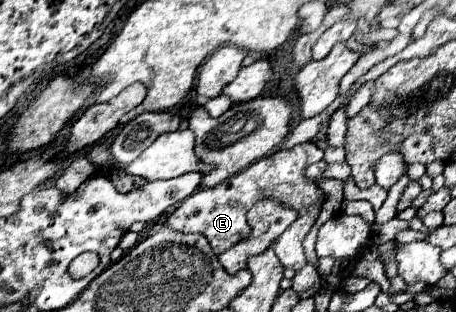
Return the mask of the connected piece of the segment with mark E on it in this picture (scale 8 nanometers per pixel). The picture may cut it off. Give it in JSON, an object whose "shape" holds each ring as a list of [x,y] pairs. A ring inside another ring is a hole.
{"shape":[[[310,141],[300,143],[286,151],[272,153],[252,163],[244,171],[228,177],[226,181],[222,181],[212,189],[198,189],[168,217],[166,223],[184,233],[202,233],[210,241],[212,251],[220,255],[224,249],[235,245],[250,234],[250,226],[247,222],[248,209],[252,209],[252,205],[256,205],[258,201],[274,199],[280,205],[294,209],[298,213],[298,219],[280,237],[272,241],[272,247],[284,267],[292,267],[294,271],[300,271],[306,265],[302,241],[308,229],[316,223],[324,199],[324,193],[314,185],[314,181],[310,181],[304,175],[304,171],[312,163],[318,163],[320,159],[322,159],[322,149]]]}

